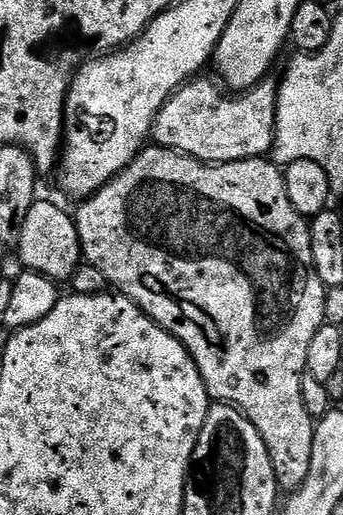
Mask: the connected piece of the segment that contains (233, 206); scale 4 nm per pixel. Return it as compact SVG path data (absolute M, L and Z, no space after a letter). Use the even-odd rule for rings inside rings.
M146 148L122 174L112 178L102 190L98 190L92 198L84 199L78 206L81 207L75 210L75 221L84 261L99 268L99 272L107 276L110 287L116 293L132 300L147 317L159 324L159 328L180 340L197 365L210 399L226 406L235 406L244 414L269 449L278 487L285 492L296 491L303 480L307 480L307 468L311 468L311 444L315 425L315 419L307 416L307 410L303 408L301 375L305 373L307 348L311 345L311 339L325 325L327 287L321 283L313 267L309 222L299 212L295 212L291 200L287 200L282 167L268 157L214 164L190 158L176 150Z

